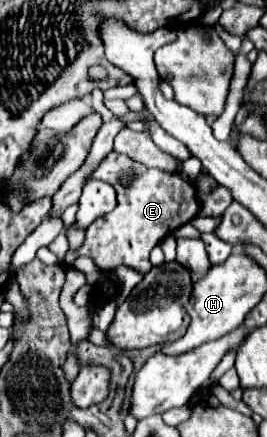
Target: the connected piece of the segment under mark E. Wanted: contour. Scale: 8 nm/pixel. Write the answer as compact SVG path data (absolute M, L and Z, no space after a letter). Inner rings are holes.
M116 151L108 153L104 161L100 161L98 169L94 169L90 179L100 179L114 185L118 193L118 205L108 215L96 219L86 229L86 239L80 249L68 251L64 257L64 267L72 267L76 257L90 257L102 269L114 269L118 265L130 265L140 273L148 273L152 269L150 251L174 229L192 221L200 203L196 199L196 187L182 179L180 173L168 173L162 169L148 169L142 163L132 161L128 155L116 155Z

